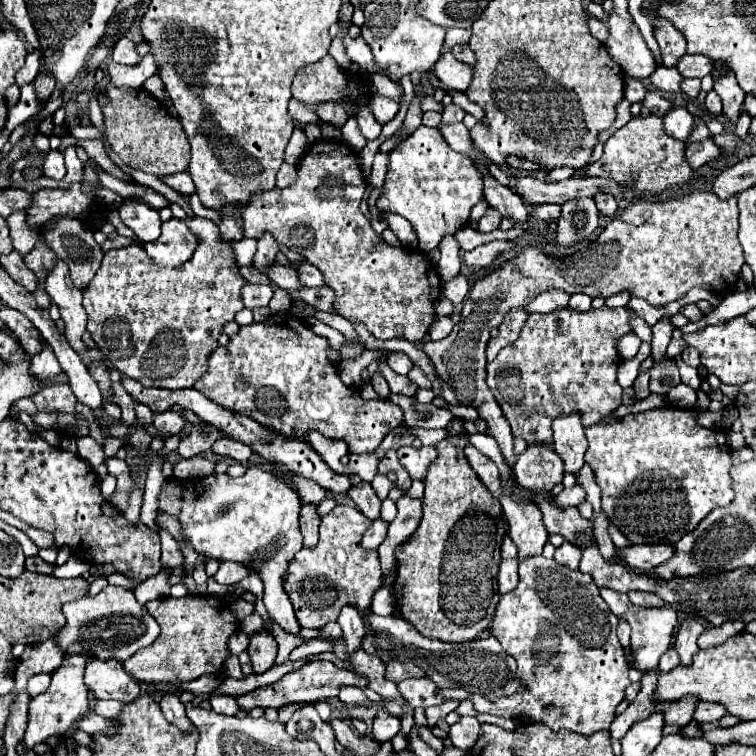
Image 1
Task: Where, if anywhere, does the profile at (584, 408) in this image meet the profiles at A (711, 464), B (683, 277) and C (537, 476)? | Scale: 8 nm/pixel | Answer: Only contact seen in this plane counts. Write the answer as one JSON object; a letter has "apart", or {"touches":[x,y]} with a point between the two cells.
{"A":{"touches":[592,425]},"B":{"touches":[497,401]},"C":{"touches":[539,444]}}

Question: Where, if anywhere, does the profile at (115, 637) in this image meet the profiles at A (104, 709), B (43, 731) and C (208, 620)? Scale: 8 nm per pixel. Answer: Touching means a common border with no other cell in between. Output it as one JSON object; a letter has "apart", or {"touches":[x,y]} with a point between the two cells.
{"A":"apart","B":{"touches":[79,652]},"C":{"touches":[153,641]}}

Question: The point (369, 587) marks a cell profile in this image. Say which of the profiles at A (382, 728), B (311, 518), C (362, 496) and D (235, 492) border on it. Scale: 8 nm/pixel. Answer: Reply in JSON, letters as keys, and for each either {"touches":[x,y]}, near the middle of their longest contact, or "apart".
{"A":"apart","B":{"touches":[318,537]},"C":{"touches":[363,513]},"D":{"touches":[287,593]}}

